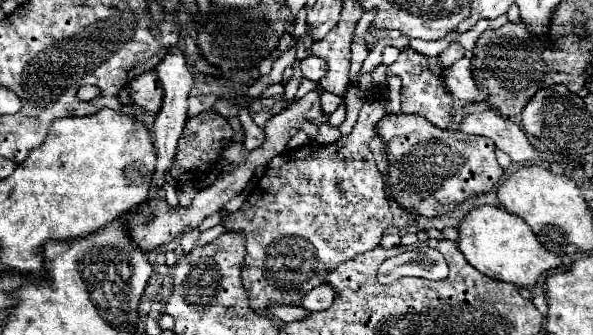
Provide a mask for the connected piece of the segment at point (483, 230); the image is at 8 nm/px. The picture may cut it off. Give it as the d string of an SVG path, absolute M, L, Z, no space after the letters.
M496 206L474 208L460 222L458 232L460 232L458 248L464 254L464 258L468 260L468 264L472 264L478 272L482 272L484 276L494 278L494 280L510 282L520 288L536 286L538 280L548 270L562 266L560 256L548 252L538 242L538 238L530 230L530 226L520 216L514 216L514 214L510 214L502 208L496 208Z

